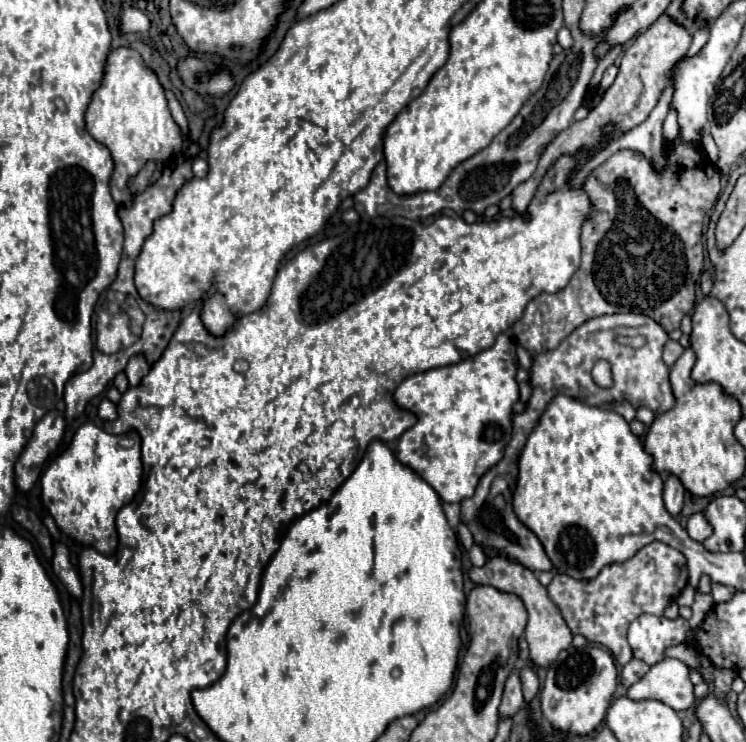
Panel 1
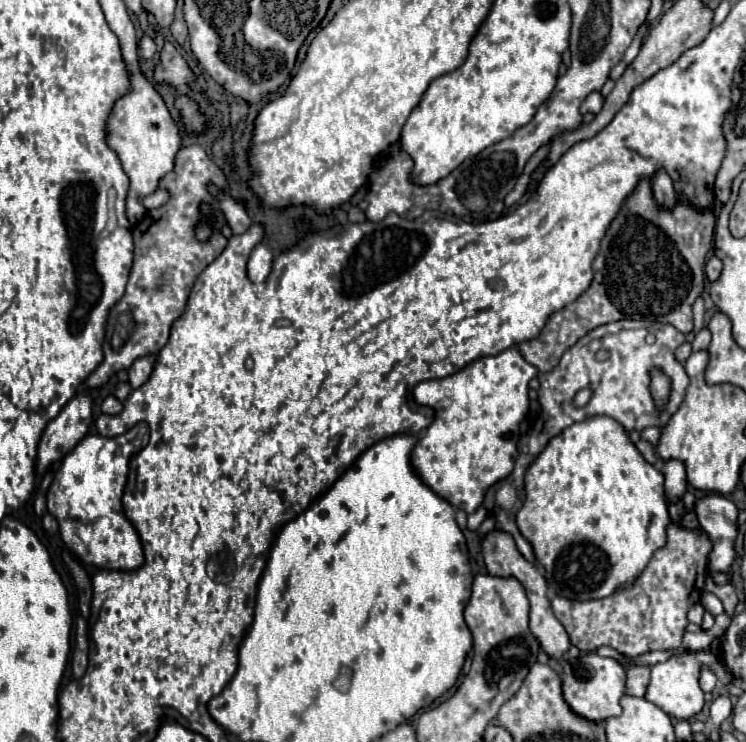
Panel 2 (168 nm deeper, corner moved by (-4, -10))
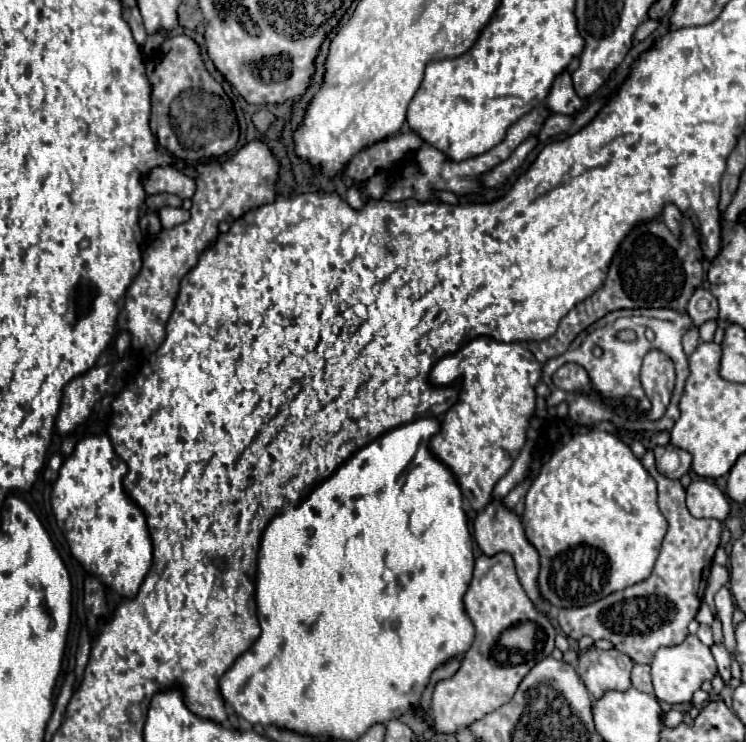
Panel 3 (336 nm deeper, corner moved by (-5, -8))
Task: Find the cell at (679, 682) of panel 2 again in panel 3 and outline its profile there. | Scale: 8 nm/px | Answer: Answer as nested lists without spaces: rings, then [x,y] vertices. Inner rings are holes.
[[[689,634],[681,644],[677,646],[665,646],[659,648],[651,662],[651,676],[653,676],[653,688],[655,696],[669,704],[687,704],[693,698],[693,692],[701,688],[703,680],[711,680],[717,672],[713,654],[709,646],[705,646],[695,634]]]

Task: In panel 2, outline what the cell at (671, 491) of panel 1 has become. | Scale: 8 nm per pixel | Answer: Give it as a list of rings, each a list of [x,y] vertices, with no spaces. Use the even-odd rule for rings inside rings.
[[[668,460],[662,466],[662,474],[666,478],[664,486],[666,486],[666,500],[668,502],[678,502],[688,488],[686,482],[686,472],[684,472],[684,464],[678,460]]]

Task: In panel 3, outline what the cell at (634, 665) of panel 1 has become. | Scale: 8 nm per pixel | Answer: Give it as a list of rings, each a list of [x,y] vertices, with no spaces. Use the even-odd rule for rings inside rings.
[[[635,664],[631,672],[631,682],[637,690],[653,694],[653,684],[651,684],[651,668],[647,664]]]

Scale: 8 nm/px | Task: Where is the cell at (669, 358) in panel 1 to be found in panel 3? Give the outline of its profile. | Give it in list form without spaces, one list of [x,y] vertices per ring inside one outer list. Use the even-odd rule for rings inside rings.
[[[691,326],[691,328],[687,330],[687,334],[683,336],[683,348],[685,348],[685,354],[691,356],[691,354],[695,352],[695,348],[699,346],[699,342],[701,342],[701,338],[699,338],[699,328],[697,328],[697,326]]]

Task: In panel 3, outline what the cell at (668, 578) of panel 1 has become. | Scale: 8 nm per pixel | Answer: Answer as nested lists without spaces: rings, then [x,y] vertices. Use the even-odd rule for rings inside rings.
[[[651,450],[643,456],[641,464],[657,483],[657,506],[669,522],[669,530],[663,538],[651,576],[645,582],[633,584],[623,592],[613,592],[589,606],[563,608],[559,610],[557,622],[573,640],[579,640],[581,636],[591,636],[593,640],[603,638],[609,640],[619,652],[625,652],[633,662],[651,664],[653,654],[661,646],[681,644],[689,634],[687,624],[695,618],[701,606],[711,562],[721,544],[723,524],[715,518],[697,520],[689,514],[686,492],[680,480],[668,479],[657,471]]]

